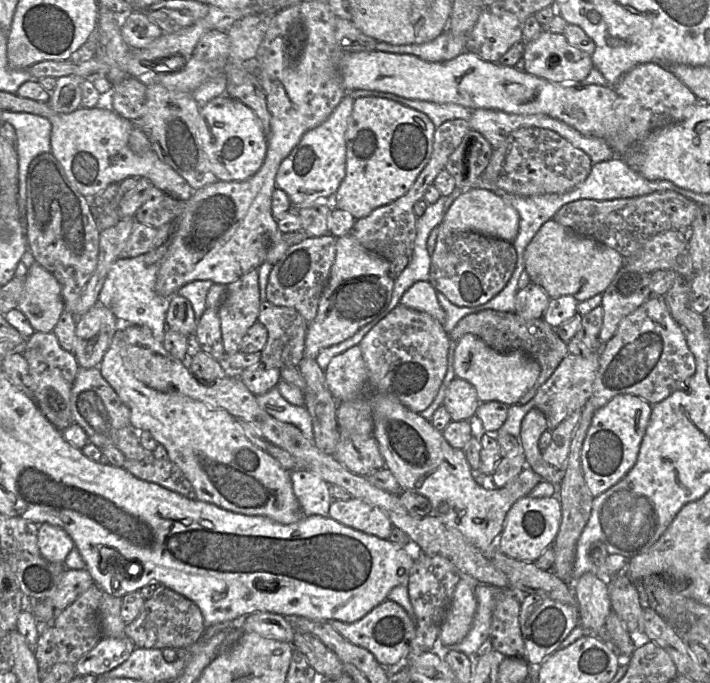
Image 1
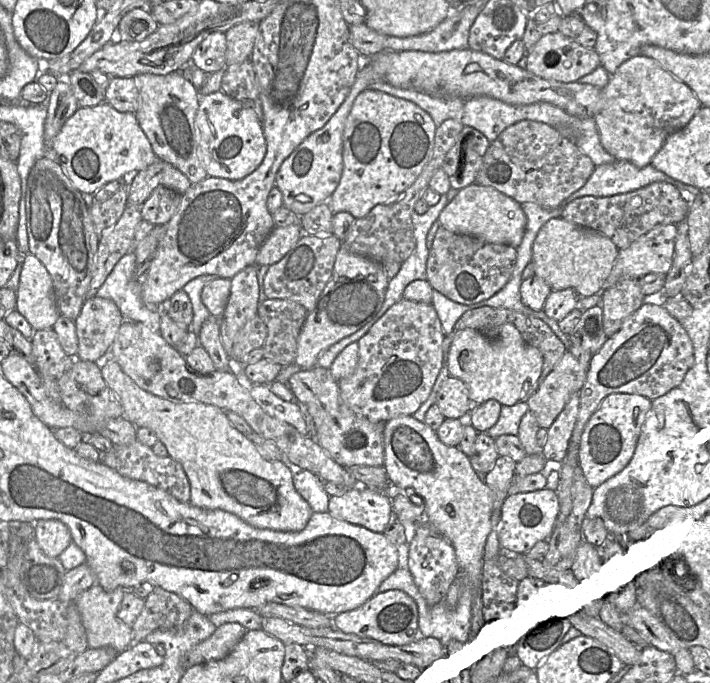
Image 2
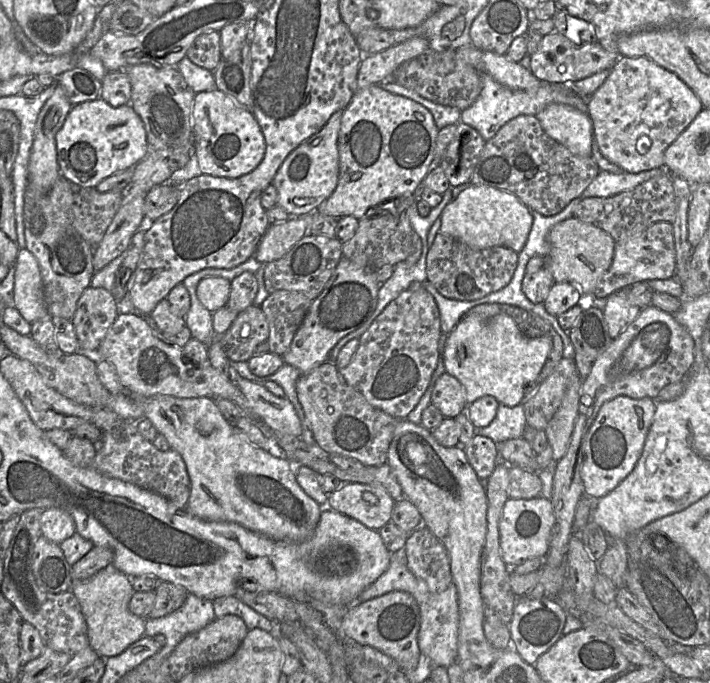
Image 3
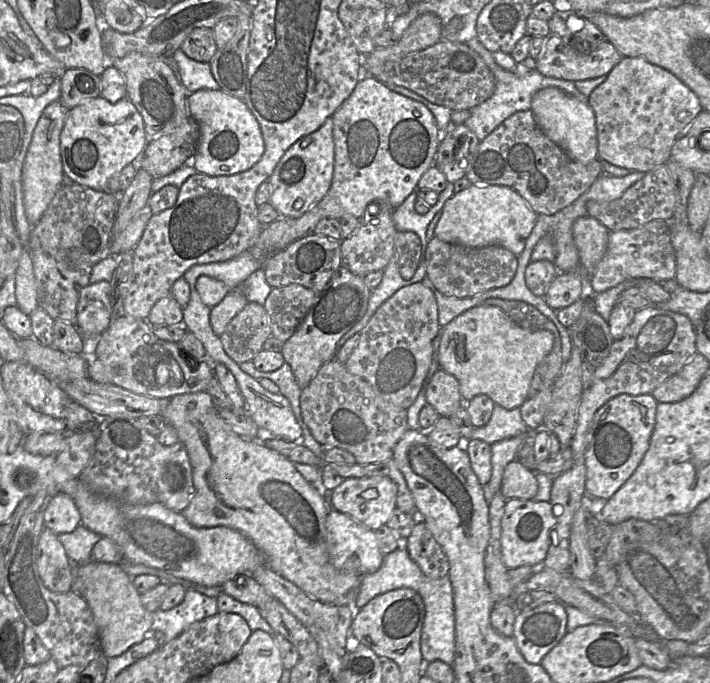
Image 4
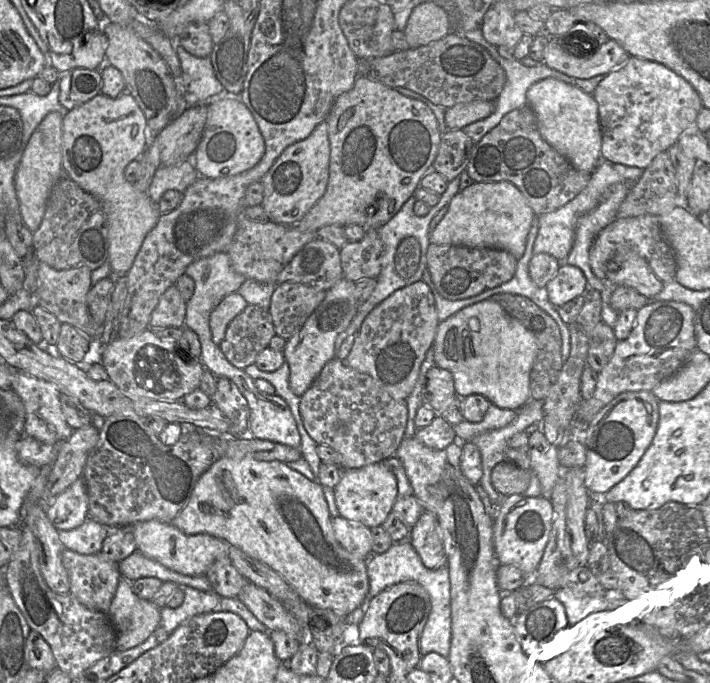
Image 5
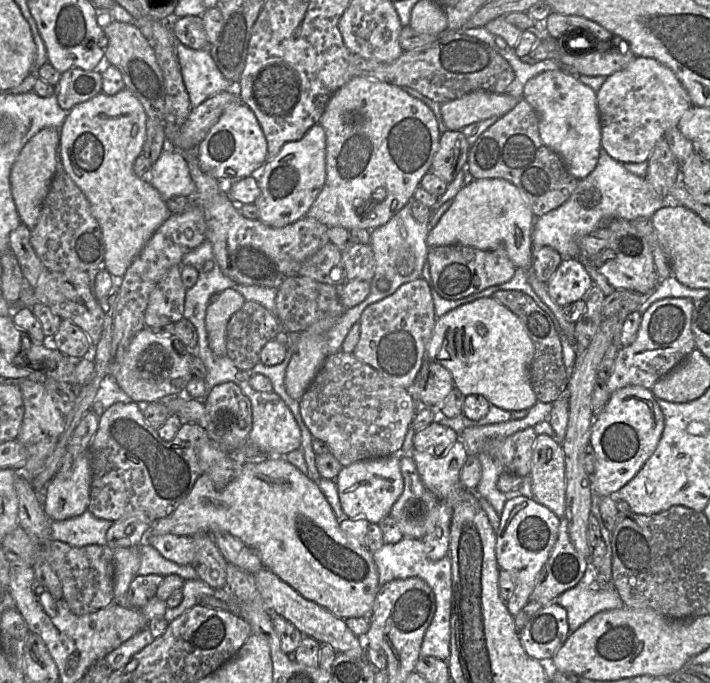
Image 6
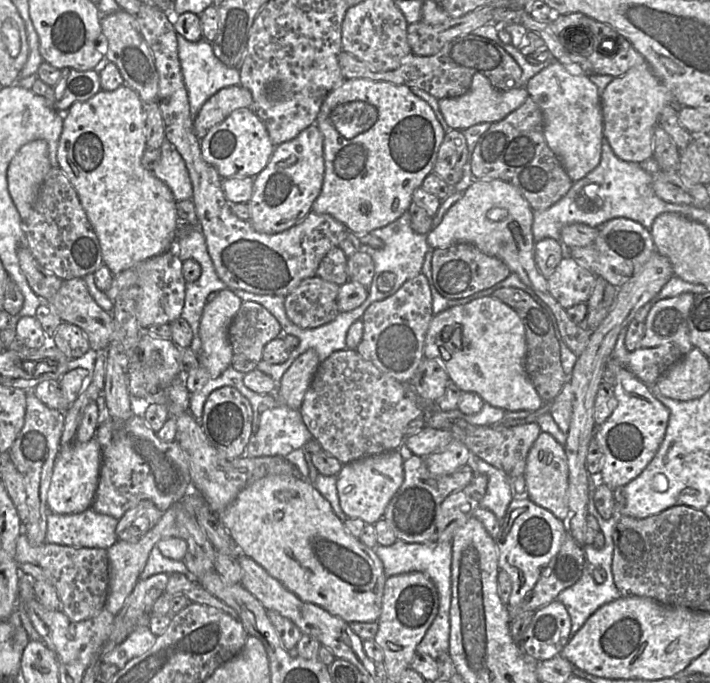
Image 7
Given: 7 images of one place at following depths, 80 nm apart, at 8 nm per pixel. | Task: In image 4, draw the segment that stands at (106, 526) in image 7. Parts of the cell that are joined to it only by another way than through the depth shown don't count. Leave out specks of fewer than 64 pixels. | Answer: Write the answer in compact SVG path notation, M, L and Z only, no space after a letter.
M80 524L74 531L60 534L58 538L69 560L78 566L90 560L93 547L102 537Z

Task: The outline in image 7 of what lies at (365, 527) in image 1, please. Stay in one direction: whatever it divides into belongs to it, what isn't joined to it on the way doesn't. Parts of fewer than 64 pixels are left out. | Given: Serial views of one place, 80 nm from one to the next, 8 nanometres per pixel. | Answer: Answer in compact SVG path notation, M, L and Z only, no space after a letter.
M398 450L368 456L345 464L336 476L342 511L347 518L361 519L374 525L382 519L385 509L404 481L404 460Z

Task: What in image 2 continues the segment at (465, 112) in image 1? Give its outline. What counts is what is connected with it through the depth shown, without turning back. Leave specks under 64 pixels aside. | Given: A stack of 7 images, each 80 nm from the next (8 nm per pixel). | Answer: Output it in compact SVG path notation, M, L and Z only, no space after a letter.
M379 80L371 84L368 89L378 90L415 103L428 112L436 127L447 119L462 123L465 99L458 97L432 97L412 89L395 87L385 80Z

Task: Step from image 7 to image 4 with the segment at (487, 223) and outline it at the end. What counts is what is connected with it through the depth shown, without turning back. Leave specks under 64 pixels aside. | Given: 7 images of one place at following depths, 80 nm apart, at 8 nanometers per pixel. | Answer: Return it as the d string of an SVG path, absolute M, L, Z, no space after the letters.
M472 184L464 190L454 193L444 204L441 219L434 230L434 236L446 243L471 248L500 246L519 256L536 224L537 216L526 201L509 187Z

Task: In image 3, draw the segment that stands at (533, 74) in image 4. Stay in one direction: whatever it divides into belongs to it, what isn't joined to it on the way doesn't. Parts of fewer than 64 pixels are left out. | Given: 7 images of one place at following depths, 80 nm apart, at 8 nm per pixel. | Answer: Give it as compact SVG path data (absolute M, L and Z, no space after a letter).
M480 72L482 91L476 101L460 115L460 123L471 126L486 141L493 138L508 121L520 115L537 115L553 103L554 91L574 91L569 84L543 83L535 92L512 90L496 82L487 72Z

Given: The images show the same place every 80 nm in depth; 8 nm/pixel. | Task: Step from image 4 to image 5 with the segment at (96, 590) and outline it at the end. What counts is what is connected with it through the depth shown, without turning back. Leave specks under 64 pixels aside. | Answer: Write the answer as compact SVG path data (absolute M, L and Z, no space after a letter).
M123 576L119 579L115 595L106 613L118 631L117 651L130 649L144 642L154 633L161 620L160 608L154 605L151 600L138 597L133 591L132 582Z

